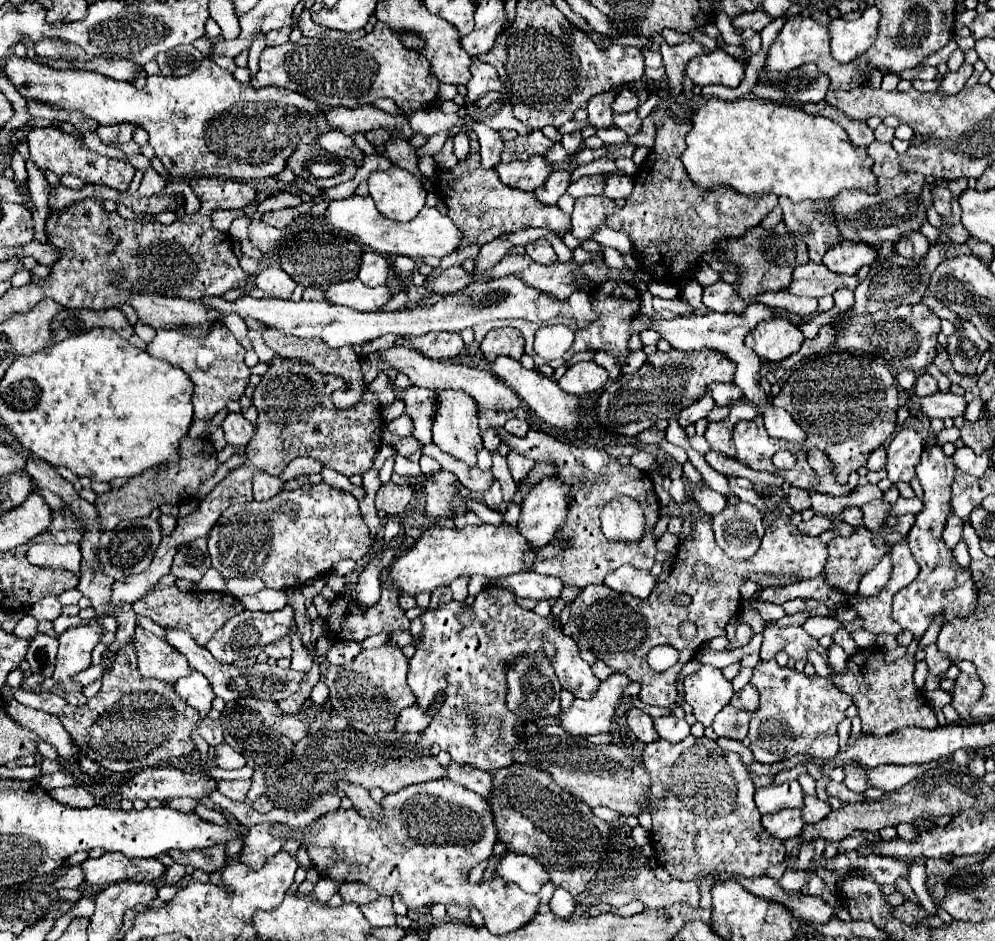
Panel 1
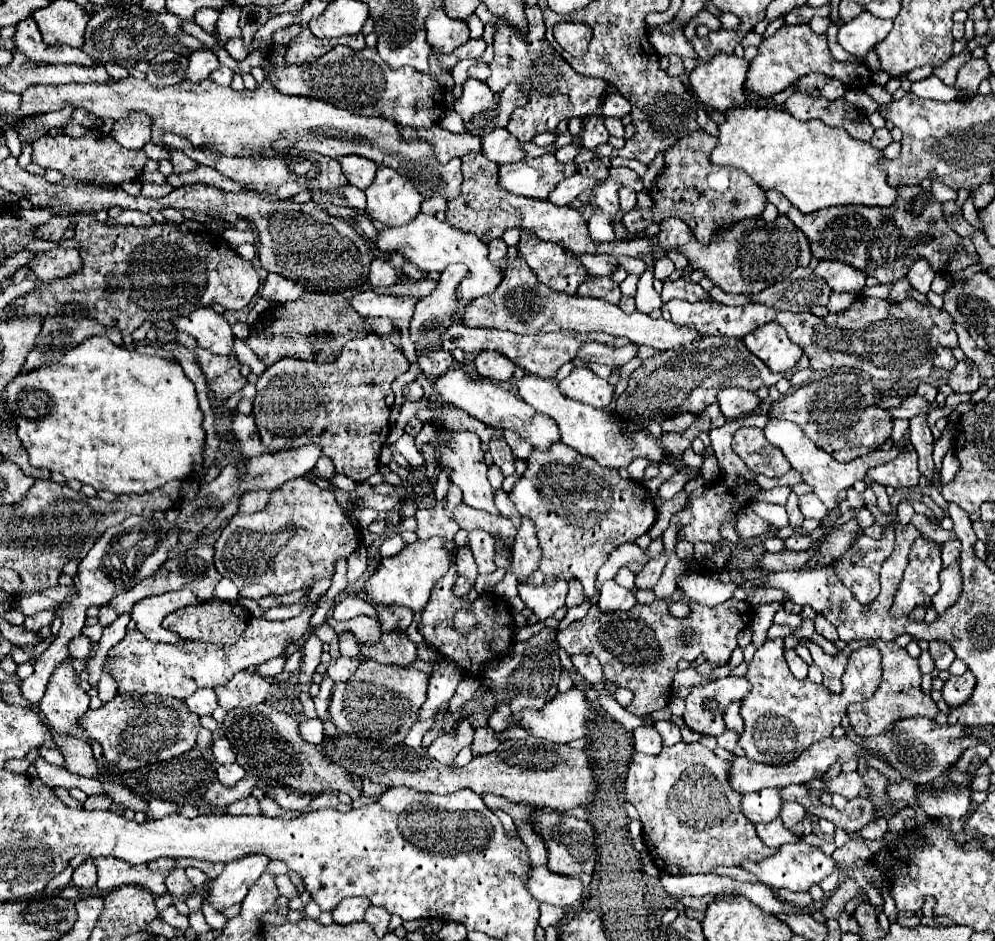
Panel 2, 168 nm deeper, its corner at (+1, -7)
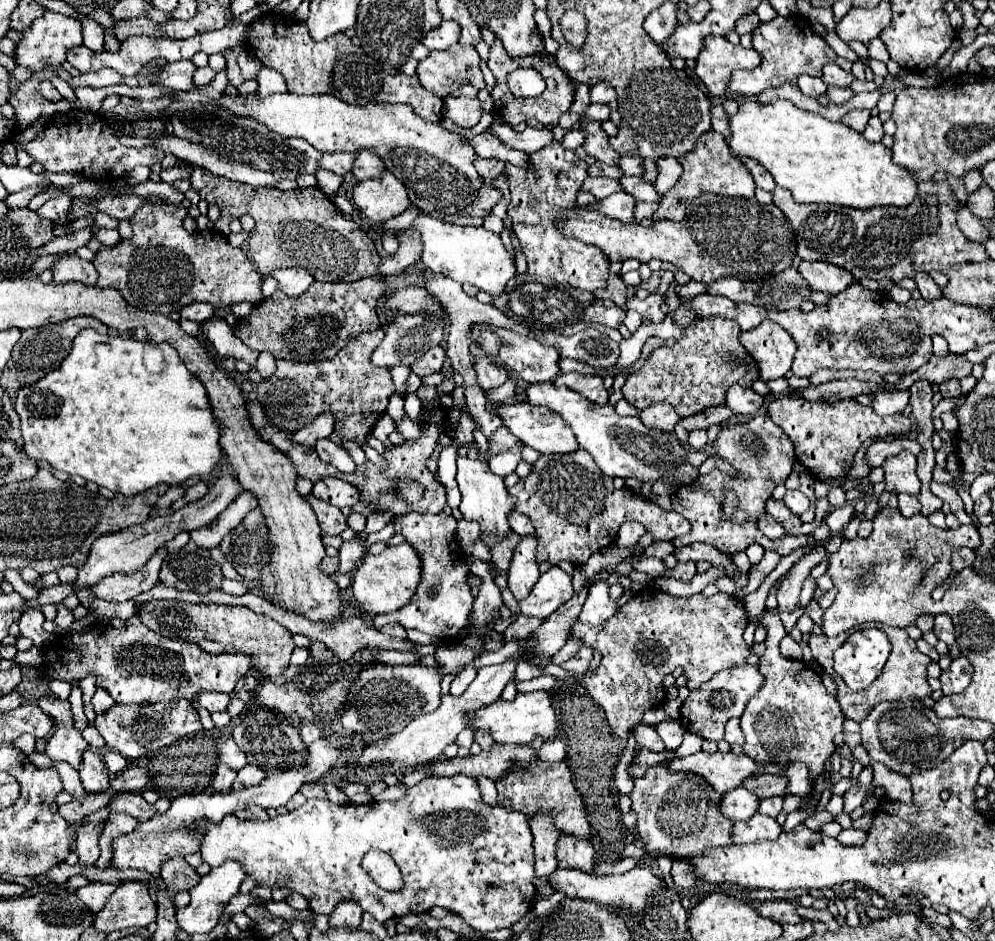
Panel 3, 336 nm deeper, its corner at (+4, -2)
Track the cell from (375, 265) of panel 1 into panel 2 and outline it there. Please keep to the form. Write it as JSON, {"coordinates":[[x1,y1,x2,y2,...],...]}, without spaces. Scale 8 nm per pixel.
{"coordinates":[[374,259,372,261,372,267,370,267,370,277,368,281,372,285,394,285,398,281,398,275,396,275,396,269,388,263,388,261,382,261,382,259]]}

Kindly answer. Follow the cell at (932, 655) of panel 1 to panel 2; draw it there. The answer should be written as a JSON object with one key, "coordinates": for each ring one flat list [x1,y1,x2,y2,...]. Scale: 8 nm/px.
{"coordinates":[[938,639,930,641,930,653,932,653,932,659,934,659,938,671,946,671,952,665,952,661,956,659,952,647,946,641,938,641]]}

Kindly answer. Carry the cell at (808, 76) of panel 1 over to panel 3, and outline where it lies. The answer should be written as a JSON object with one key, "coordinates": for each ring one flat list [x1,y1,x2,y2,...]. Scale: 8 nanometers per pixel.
{"coordinates":[[827,64,823,68,823,76,821,80,827,84,827,86,839,86,839,88,849,88,851,82,855,80,851,72,845,72,841,70,837,64]]}

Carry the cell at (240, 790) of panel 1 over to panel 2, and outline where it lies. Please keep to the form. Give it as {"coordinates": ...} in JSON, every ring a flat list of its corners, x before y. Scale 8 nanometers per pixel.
{"coordinates":[[250,795,248,799,242,799,242,801,238,801,238,803,228,805,226,811,228,811,230,815,260,815,260,805,258,805,258,801]]}

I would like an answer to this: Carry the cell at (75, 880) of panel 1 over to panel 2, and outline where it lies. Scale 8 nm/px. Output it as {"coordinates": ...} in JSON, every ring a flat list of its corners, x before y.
{"coordinates":[[86,859,72,875,72,885,78,889,92,889,96,885,96,865,92,859]]}

